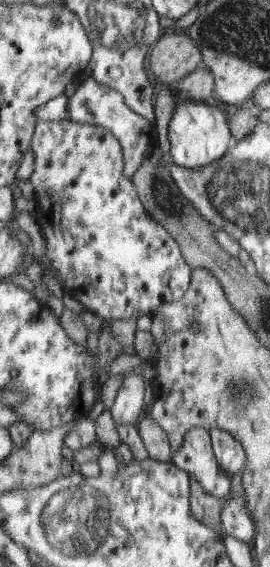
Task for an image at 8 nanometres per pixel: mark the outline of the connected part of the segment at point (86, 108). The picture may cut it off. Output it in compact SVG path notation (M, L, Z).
M84 76L77 82L76 89L69 94L68 108L70 111L68 120L79 123L94 123L106 127L119 139L123 145L124 162L126 163L124 170L129 179L138 172L143 158L146 157L148 146L151 143L157 143L156 120L149 122L142 114L138 114L127 105L126 100L119 91L106 87L103 83L96 82L96 79L92 76Z

